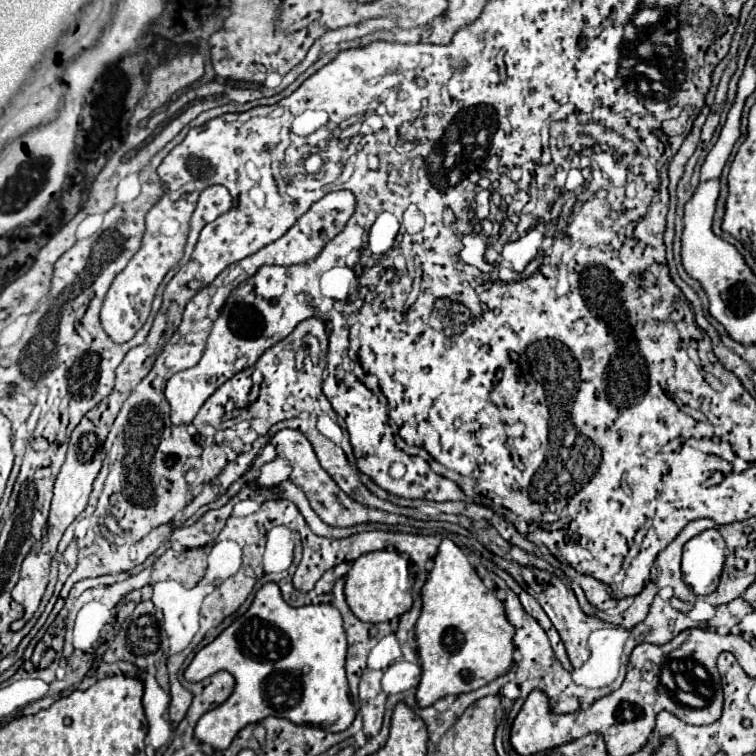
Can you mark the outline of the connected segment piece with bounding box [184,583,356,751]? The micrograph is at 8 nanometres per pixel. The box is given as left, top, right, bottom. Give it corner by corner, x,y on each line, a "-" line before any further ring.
266,583
258,589
250,609
236,617
212,643
202,647
192,663
186,667
184,677
186,681
202,681
216,671
228,671
236,679
236,687
232,695
216,709
204,713
194,727
194,737
200,743
214,747
216,751
226,749
236,733
250,725
260,723
266,717
282,717
296,725
314,725
324,731
344,731
356,717
356,709
350,701
350,689
346,679
346,633
342,629
340,611
332,605
304,605
304,607
290,607
280,593
276,583

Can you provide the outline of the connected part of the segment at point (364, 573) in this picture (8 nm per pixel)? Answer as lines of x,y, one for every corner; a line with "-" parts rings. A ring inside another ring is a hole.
372,551
360,555
350,573
345,576
344,594
350,611
366,623
382,623
400,617
412,607
412,575
408,573
408,561
405,554
390,551

